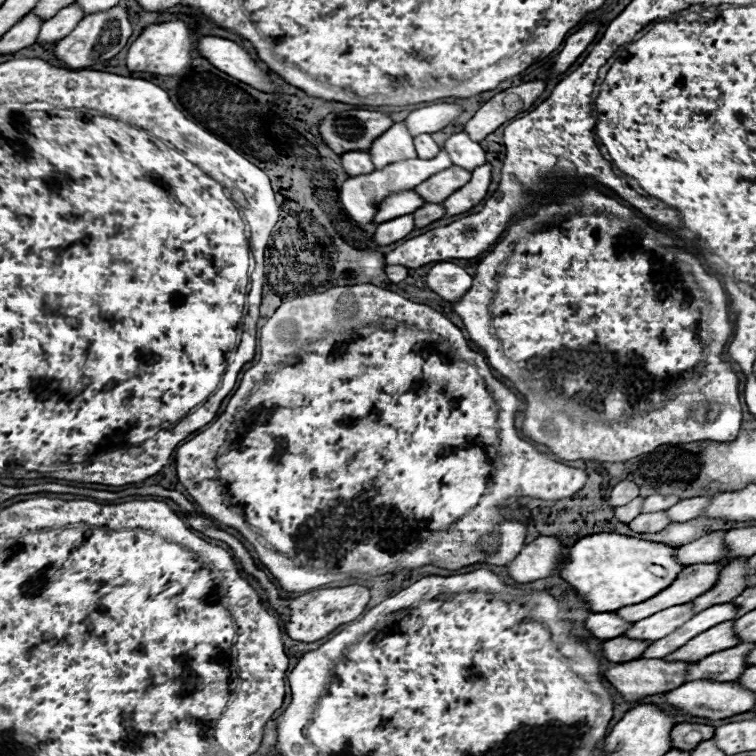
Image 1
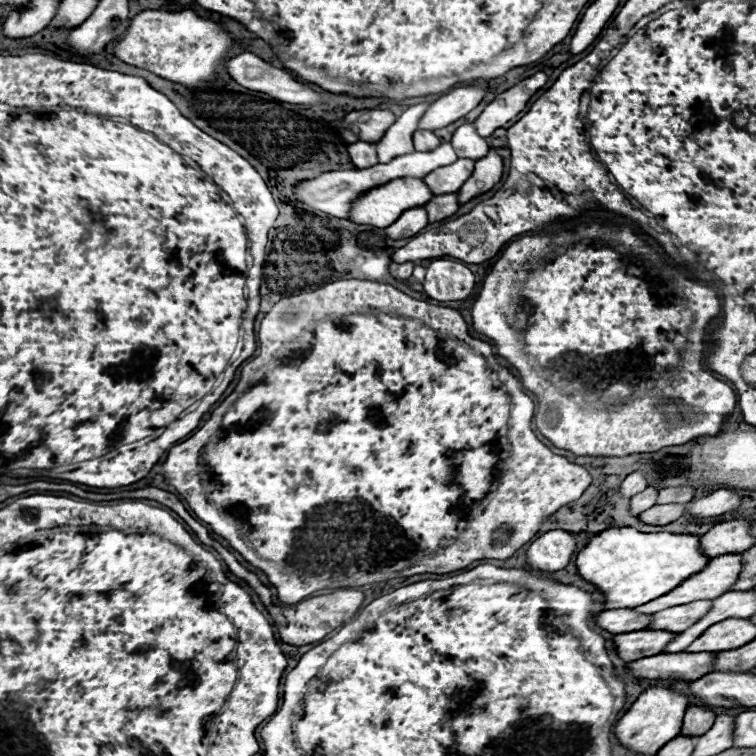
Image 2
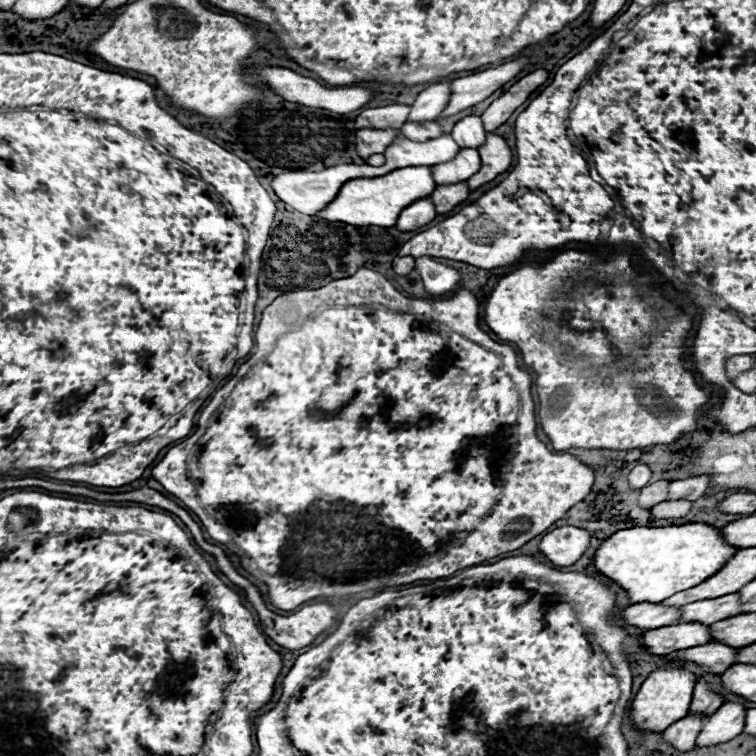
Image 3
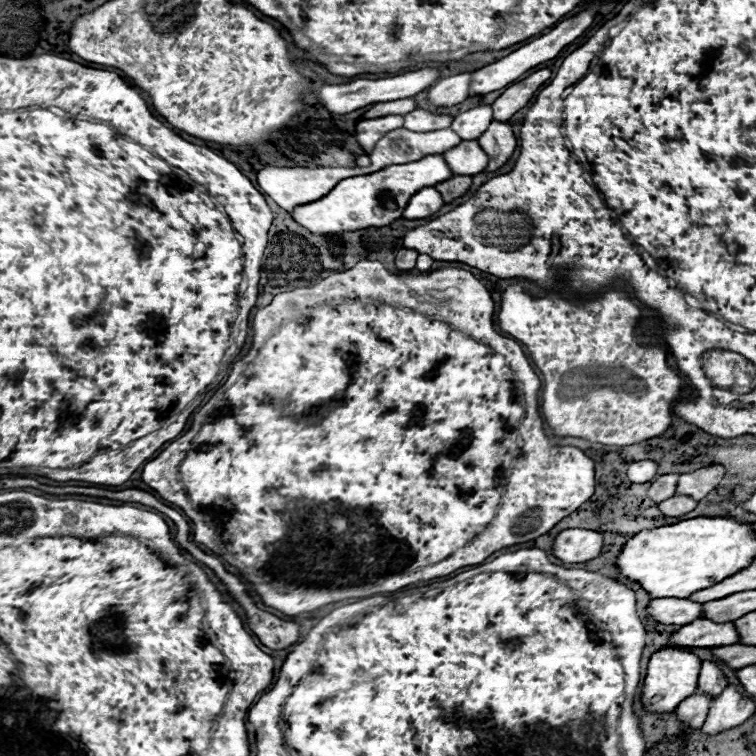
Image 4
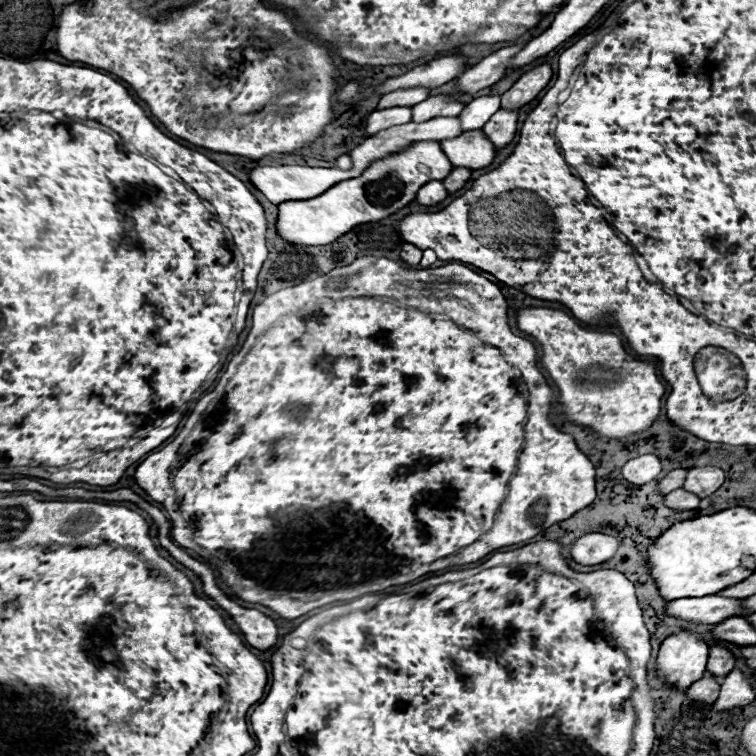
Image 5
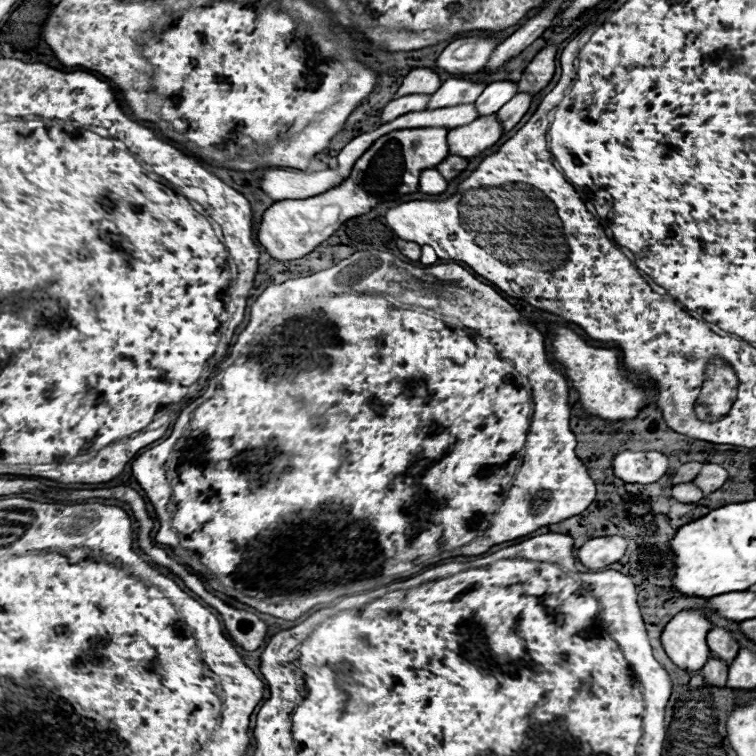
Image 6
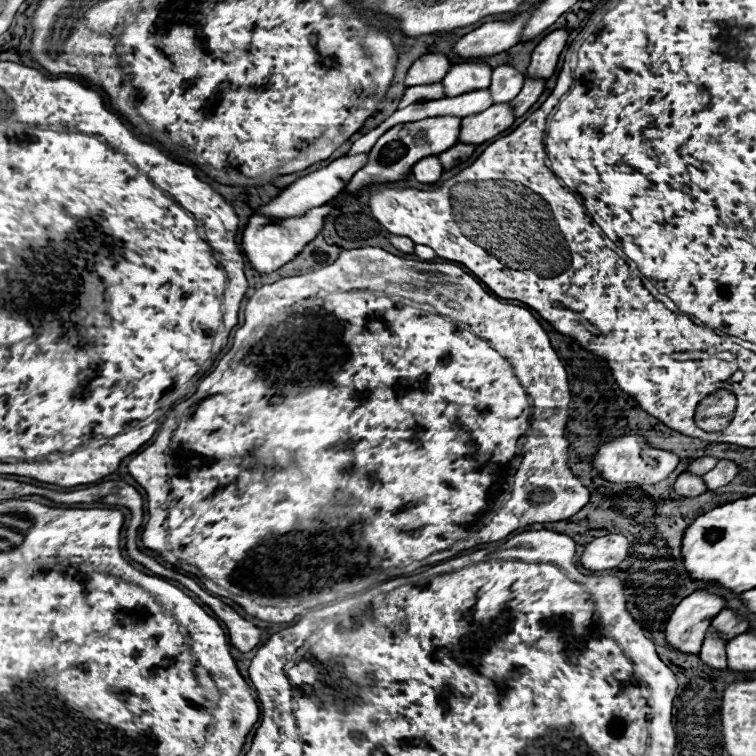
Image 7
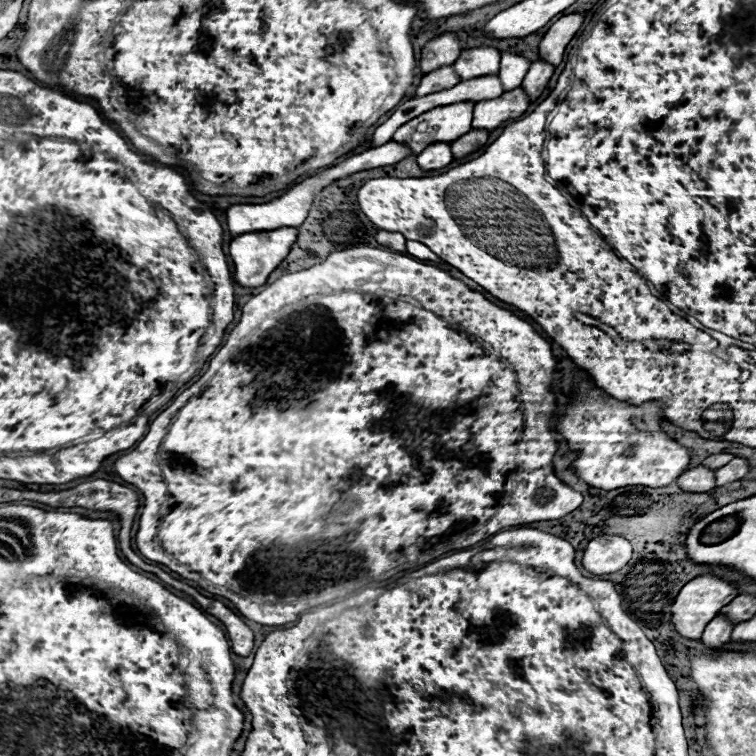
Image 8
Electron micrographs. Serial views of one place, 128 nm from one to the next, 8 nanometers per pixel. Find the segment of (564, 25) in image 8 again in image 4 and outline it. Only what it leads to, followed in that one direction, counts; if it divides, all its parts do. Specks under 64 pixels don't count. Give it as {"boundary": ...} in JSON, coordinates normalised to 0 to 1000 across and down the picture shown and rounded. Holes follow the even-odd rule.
{"boundary":[[[717,90],[706,98],[701,98],[698,103],[693,103],[690,108],[675,114],[653,138],[651,138],[651,146],[653,146],[653,159],[661,159],[661,161],[669,161],[680,148],[685,148],[690,140],[698,138],[698,132],[704,130],[704,124],[728,103],[728,93],[725,90]]]}

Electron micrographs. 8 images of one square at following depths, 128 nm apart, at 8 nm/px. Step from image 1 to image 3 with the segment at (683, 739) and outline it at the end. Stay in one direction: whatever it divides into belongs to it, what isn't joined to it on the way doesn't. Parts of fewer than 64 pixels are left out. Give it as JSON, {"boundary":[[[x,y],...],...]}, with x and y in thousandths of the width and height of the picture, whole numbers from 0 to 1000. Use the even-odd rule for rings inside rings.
{"boundary":[[[926,899],[918,910],[918,923],[913,931],[913,942],[915,944],[926,944],[929,950],[934,950],[937,944],[944,944],[950,937],[955,934],[955,921],[944,918],[931,899]]]}

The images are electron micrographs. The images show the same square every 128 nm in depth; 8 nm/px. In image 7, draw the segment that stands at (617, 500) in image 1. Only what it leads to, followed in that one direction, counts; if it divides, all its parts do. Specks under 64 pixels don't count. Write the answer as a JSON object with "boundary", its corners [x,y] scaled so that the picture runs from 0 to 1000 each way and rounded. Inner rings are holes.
{"boundary":[[[820,577],[815,582],[794,587],[794,593],[783,608],[786,619],[796,627],[796,632],[802,632],[804,638],[815,638],[815,640],[825,640],[825,638],[868,640],[868,638],[884,632],[884,627],[897,616],[897,611],[899,611],[899,606],[894,601],[870,595],[870,593],[860,593],[844,577]]]}

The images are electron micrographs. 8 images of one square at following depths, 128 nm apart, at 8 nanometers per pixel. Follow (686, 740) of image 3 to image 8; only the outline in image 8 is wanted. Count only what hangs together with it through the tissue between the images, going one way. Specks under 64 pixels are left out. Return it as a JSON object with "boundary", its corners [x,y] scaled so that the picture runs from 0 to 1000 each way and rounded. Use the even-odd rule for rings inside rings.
{"boundary":[[[958,815],[944,817],[944,820],[934,828],[934,833],[931,833],[931,839],[929,839],[929,852],[931,852],[934,857],[942,857],[942,860],[955,857],[955,854],[966,847],[968,831],[971,831],[971,825],[968,825],[966,820],[960,820]]]}

